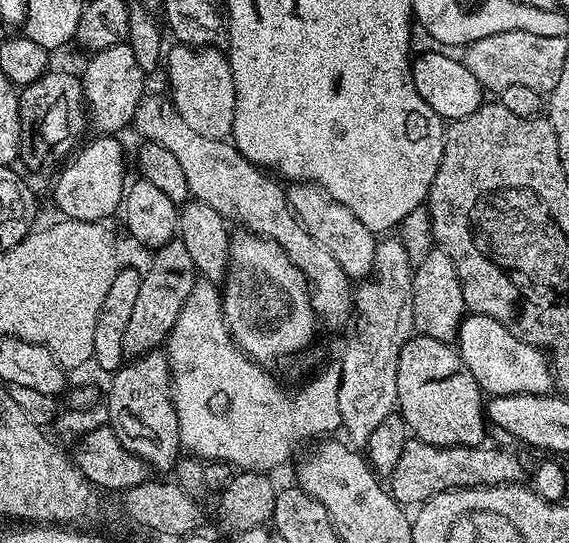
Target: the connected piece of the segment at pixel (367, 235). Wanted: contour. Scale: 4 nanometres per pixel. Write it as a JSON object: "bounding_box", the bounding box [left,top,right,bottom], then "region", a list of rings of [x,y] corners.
{"bounding_box":[287,182,378,282],"region":[[[293,182],[288,185],[287,195],[289,207],[292,208],[301,225],[319,242],[319,246],[327,246],[327,250],[333,252],[335,262],[343,266],[343,270],[349,275],[350,281],[359,282],[370,277],[375,266],[375,252],[378,244],[378,237],[343,202],[335,202],[327,190],[320,188],[318,184],[308,182]]]}

